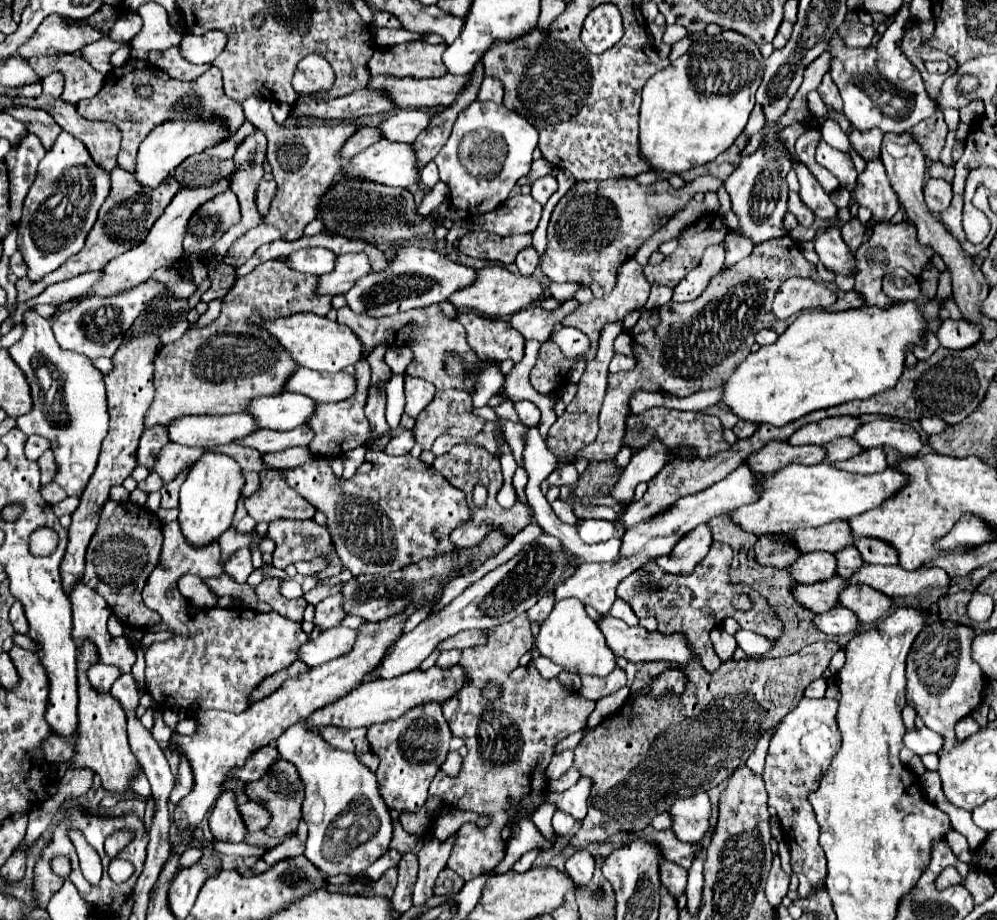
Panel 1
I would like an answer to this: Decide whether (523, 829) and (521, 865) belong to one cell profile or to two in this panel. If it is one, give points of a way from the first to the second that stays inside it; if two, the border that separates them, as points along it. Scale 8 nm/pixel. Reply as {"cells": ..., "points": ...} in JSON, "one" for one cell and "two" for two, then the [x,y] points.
{"cells":"two","points":[[511,870],[514,864],[524,854],[528,853],[534,848],[539,847],[541,848],[541,851]]}

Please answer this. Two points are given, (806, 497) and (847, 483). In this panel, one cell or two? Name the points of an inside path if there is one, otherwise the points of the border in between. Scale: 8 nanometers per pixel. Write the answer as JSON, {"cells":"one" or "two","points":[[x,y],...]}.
{"cells":"one","points":[[815,499]]}

